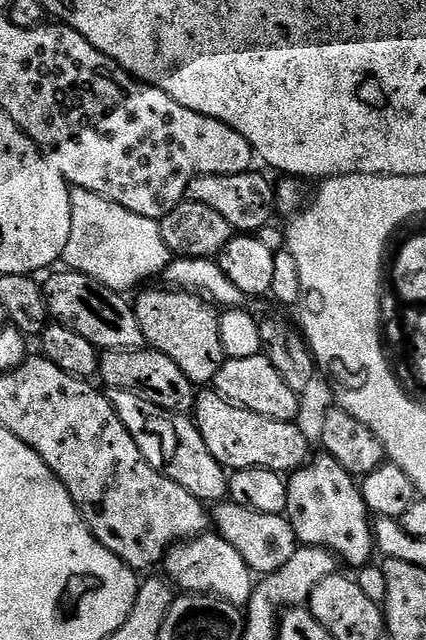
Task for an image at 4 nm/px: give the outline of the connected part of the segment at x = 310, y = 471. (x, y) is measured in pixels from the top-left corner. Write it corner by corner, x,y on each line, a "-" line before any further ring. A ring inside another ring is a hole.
322,452
320,456
314,456
288,474
284,516
288,517
301,545
323,547
344,564
346,561
354,567
368,566
375,557
374,522
360,484
329,453

